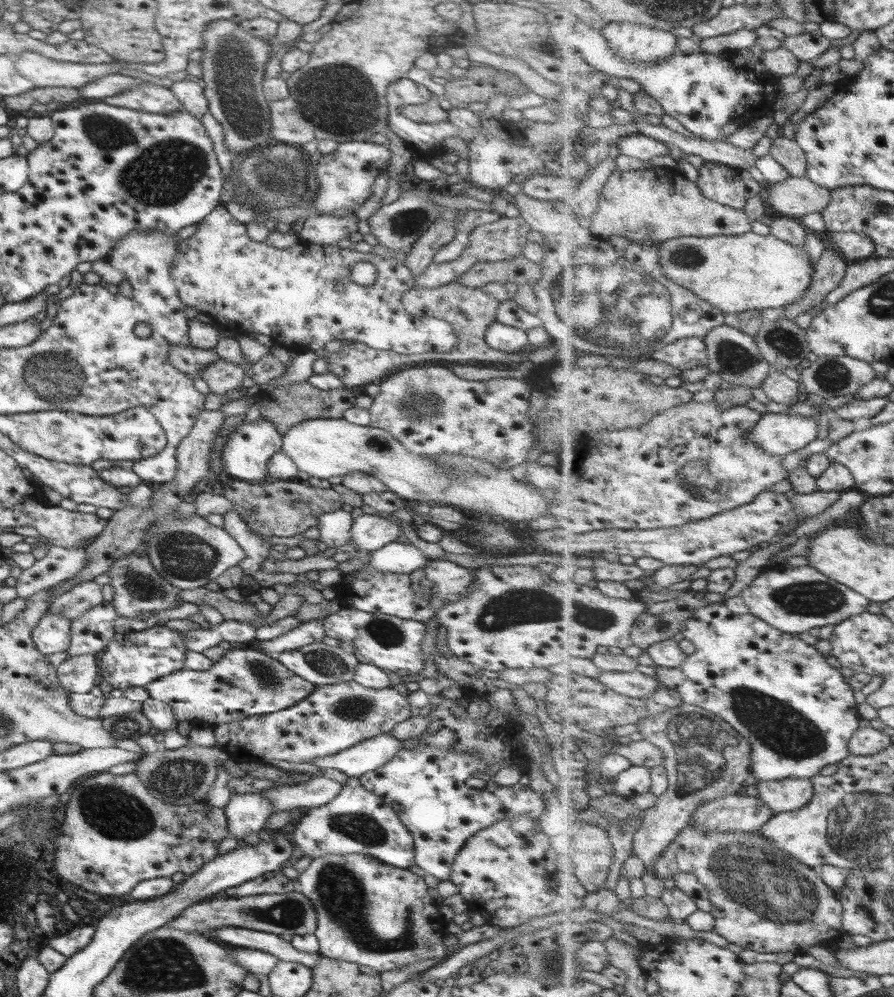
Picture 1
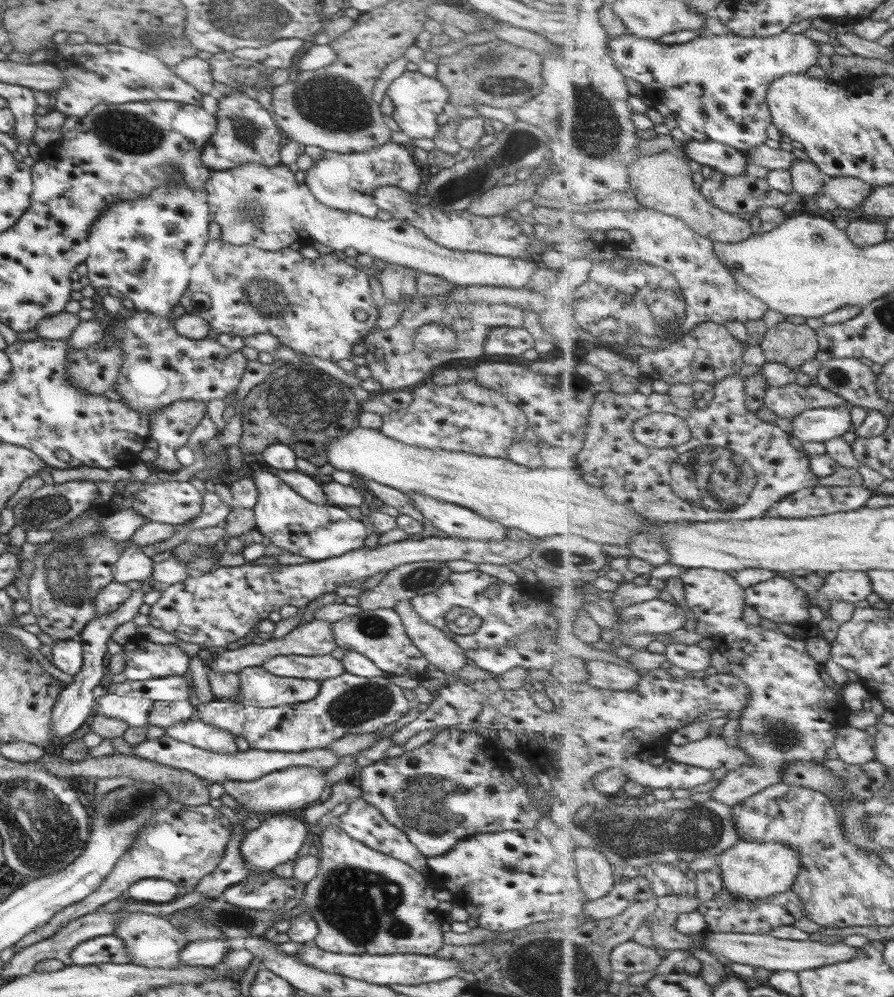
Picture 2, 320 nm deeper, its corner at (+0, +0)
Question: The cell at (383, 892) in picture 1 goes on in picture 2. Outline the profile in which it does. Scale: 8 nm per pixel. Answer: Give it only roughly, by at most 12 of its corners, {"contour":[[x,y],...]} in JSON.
{"contour":[[317,835],[312,941],[335,954],[433,955],[433,889],[353,840]]}

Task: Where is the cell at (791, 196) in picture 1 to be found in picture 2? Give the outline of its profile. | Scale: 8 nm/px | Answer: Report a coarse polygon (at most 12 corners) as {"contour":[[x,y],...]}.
{"contour":[[834,176],[821,195],[839,208],[857,210],[873,192],[869,184],[852,176]]}

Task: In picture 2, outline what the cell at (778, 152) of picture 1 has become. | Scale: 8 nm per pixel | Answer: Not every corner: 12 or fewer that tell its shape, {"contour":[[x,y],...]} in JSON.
{"contour":[[811,159],[790,171],[794,191],[814,197],[828,177]]}

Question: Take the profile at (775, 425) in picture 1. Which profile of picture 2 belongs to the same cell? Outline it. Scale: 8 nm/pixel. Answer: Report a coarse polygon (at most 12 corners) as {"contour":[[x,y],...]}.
{"contour":[[851,405],[809,409],[792,435],[826,443],[851,431]]}

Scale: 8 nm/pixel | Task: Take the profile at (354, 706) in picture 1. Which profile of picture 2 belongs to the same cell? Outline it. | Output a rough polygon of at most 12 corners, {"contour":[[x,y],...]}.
{"contour":[[341,673],[307,702],[197,706],[249,749],[301,753],[379,732],[412,706],[387,677]]}

